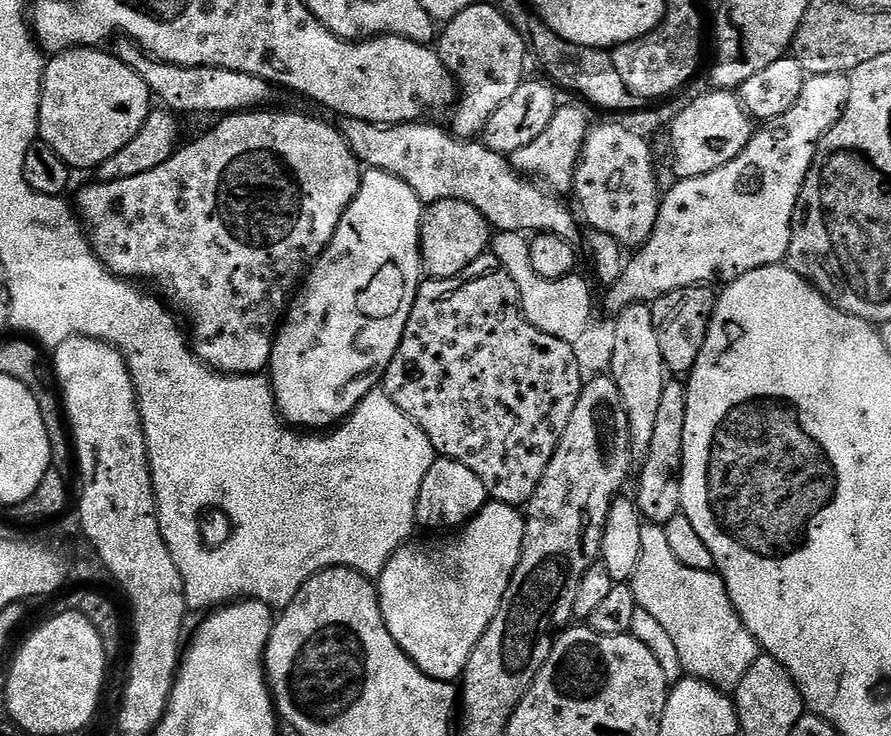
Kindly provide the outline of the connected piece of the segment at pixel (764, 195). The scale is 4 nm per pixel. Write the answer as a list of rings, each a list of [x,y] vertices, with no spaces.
[[[847,75],[808,76],[798,102],[786,114],[767,121],[734,162],[726,162],[726,166],[718,166],[718,170],[710,170],[710,174],[698,178],[676,180],[673,188],[663,193],[658,222],[650,238],[633,255],[637,256],[625,263],[620,280],[607,289],[609,313],[621,312],[628,304],[654,302],[679,288],[708,286],[713,283],[711,280],[731,282],[750,270],[779,265],[790,250],[792,215],[796,212],[802,182],[806,182],[806,174],[814,162],[818,142],[842,118],[847,101]]]

